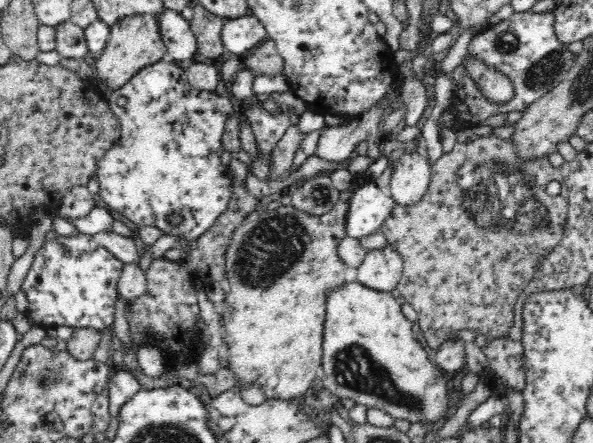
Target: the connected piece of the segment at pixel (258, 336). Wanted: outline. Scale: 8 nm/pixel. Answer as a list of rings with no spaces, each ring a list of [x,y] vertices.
[[[354,182],[347,191],[342,191],[340,194],[340,202],[338,202],[334,208],[331,208],[328,212],[320,216],[310,215],[291,205],[281,205],[275,210],[268,210],[266,208],[258,215],[250,215],[233,230],[225,252],[225,280],[223,282],[225,283],[227,295],[219,311],[221,313],[222,328],[225,329],[227,336],[224,336],[225,347],[222,350],[222,354],[224,358],[226,358],[226,362],[228,362],[227,370],[234,375],[234,379],[236,379],[235,386],[238,387],[240,391],[246,390],[251,386],[258,386],[266,401],[298,401],[302,399],[302,395],[305,394],[305,391],[312,386],[312,382],[316,378],[316,374],[318,374],[318,368],[320,368],[322,364],[323,355],[321,342],[325,321],[325,300],[327,292],[331,288],[339,287],[344,282],[345,264],[339,259],[337,244],[342,237],[346,237],[344,225],[347,200],[350,193],[360,185],[362,185],[361,182]]]

